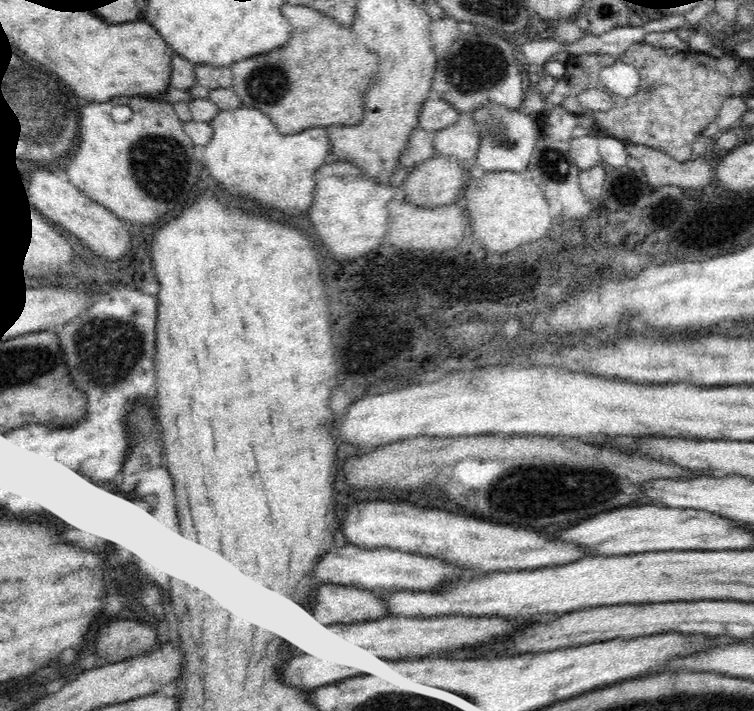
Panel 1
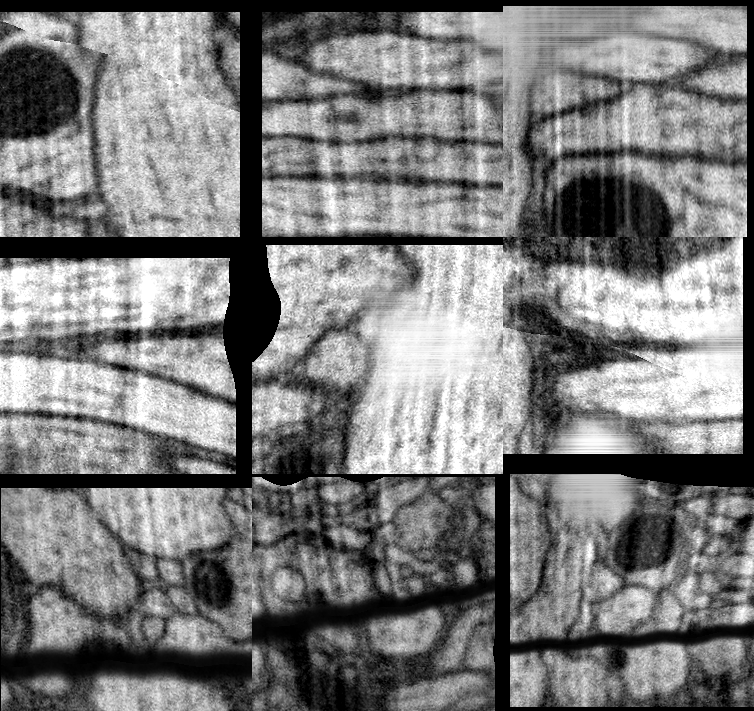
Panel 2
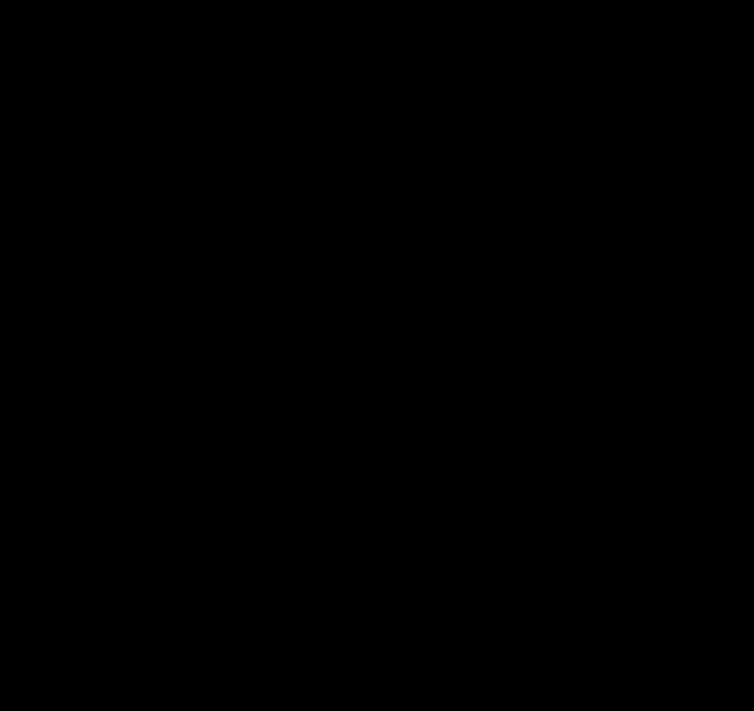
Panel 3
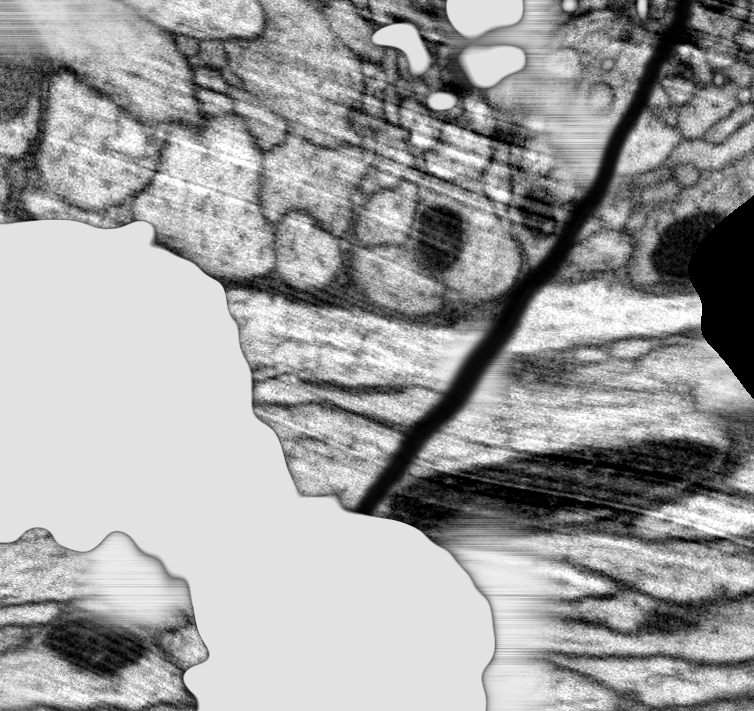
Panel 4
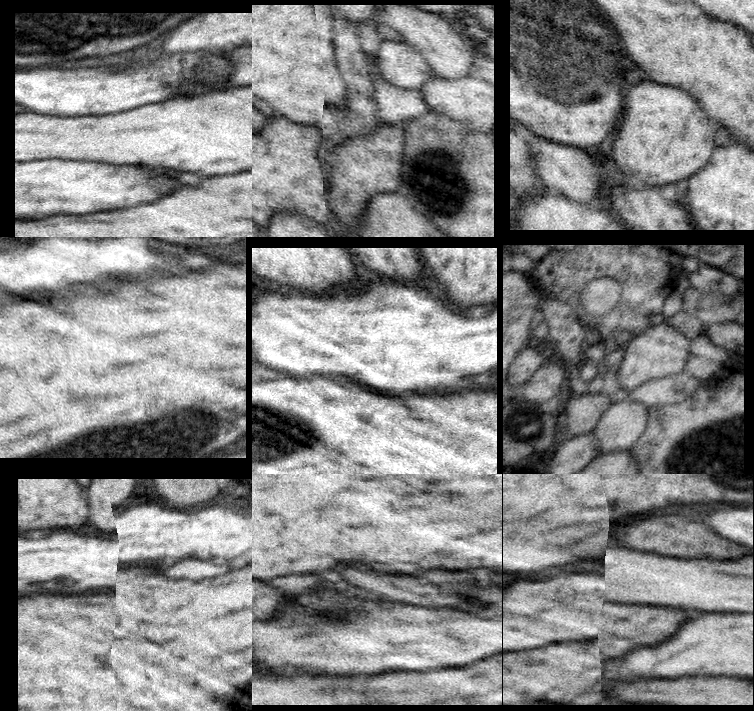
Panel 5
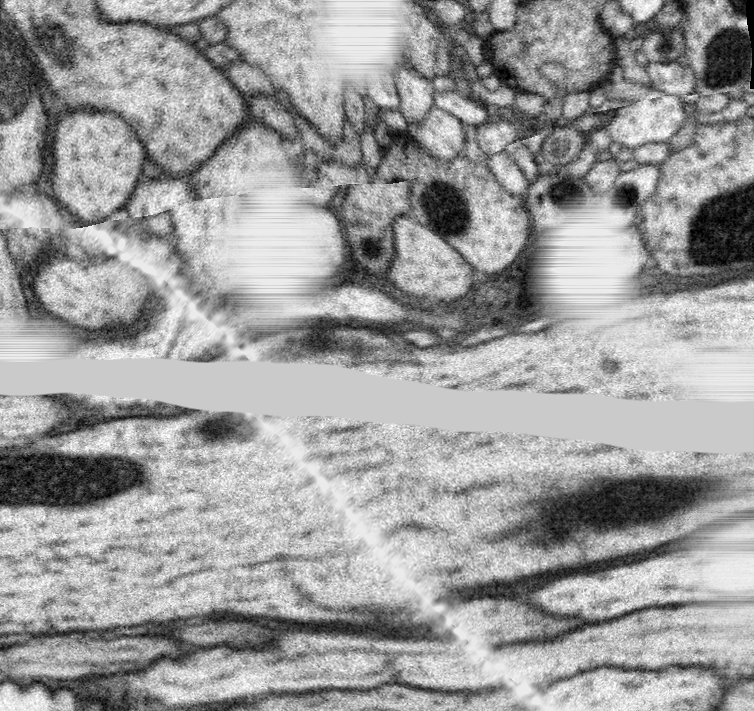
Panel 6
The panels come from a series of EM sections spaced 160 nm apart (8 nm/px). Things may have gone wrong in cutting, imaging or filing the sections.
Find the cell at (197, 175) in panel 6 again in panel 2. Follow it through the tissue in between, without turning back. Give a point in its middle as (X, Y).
(541, 627)

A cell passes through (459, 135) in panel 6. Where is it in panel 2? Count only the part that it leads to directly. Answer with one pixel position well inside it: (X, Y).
(630, 607)

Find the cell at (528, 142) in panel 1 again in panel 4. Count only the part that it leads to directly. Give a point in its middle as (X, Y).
(496, 180)

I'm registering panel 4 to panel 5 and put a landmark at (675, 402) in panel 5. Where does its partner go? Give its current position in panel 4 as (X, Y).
(645, 189)

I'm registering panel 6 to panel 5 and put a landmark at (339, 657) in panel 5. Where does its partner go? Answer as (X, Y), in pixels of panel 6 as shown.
(127, 705)

